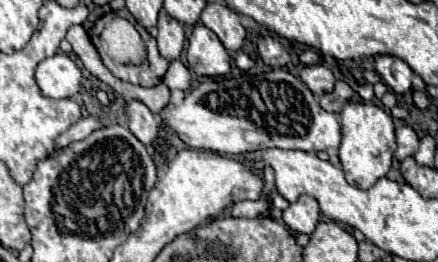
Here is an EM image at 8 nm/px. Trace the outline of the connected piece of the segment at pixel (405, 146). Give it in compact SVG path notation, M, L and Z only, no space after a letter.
M400 126L400 128L396 128L396 144L398 144L398 148L396 148L396 152L394 152L394 158L396 160L404 160L404 158L408 158L408 156L414 156L416 154L416 150L418 150L418 136L416 136L416 132L410 128L410 126Z

